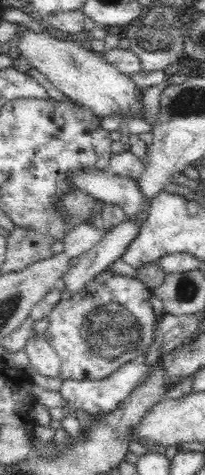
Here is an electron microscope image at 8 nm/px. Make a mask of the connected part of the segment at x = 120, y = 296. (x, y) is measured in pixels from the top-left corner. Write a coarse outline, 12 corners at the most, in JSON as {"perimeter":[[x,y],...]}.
{"perimeter":[[97,275],[42,334],[62,380],[107,378],[145,357],[151,291]]}

